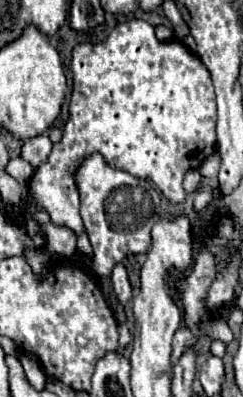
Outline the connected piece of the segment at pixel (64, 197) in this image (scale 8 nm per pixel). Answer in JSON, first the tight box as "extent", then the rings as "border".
{"extent":[29,17,215,235],"border":[[[135,17],[119,19],[103,43],[79,43],[71,53],[73,95],[69,103],[69,119],[63,127],[63,139],[53,145],[49,161],[39,165],[29,181],[31,199],[49,213],[51,223],[69,227],[75,235],[85,231],[79,215],[79,189],[75,171],[85,157],[101,153],[109,167],[131,173],[139,179],[151,179],[171,203],[185,201],[183,177],[189,169],[197,169],[209,155],[215,153],[215,93],[207,67],[179,39],[159,41],[155,29]]]}

